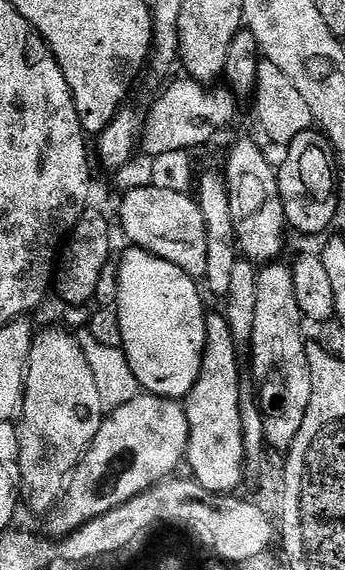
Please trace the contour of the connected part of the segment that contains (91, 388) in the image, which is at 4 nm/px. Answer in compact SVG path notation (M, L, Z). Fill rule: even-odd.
M61 329L44 330L41 334L39 331L32 339L24 375L22 421L18 426L18 490L23 505L25 502L41 516L55 506L62 490L62 479L76 469L106 417L82 348L67 329Z

